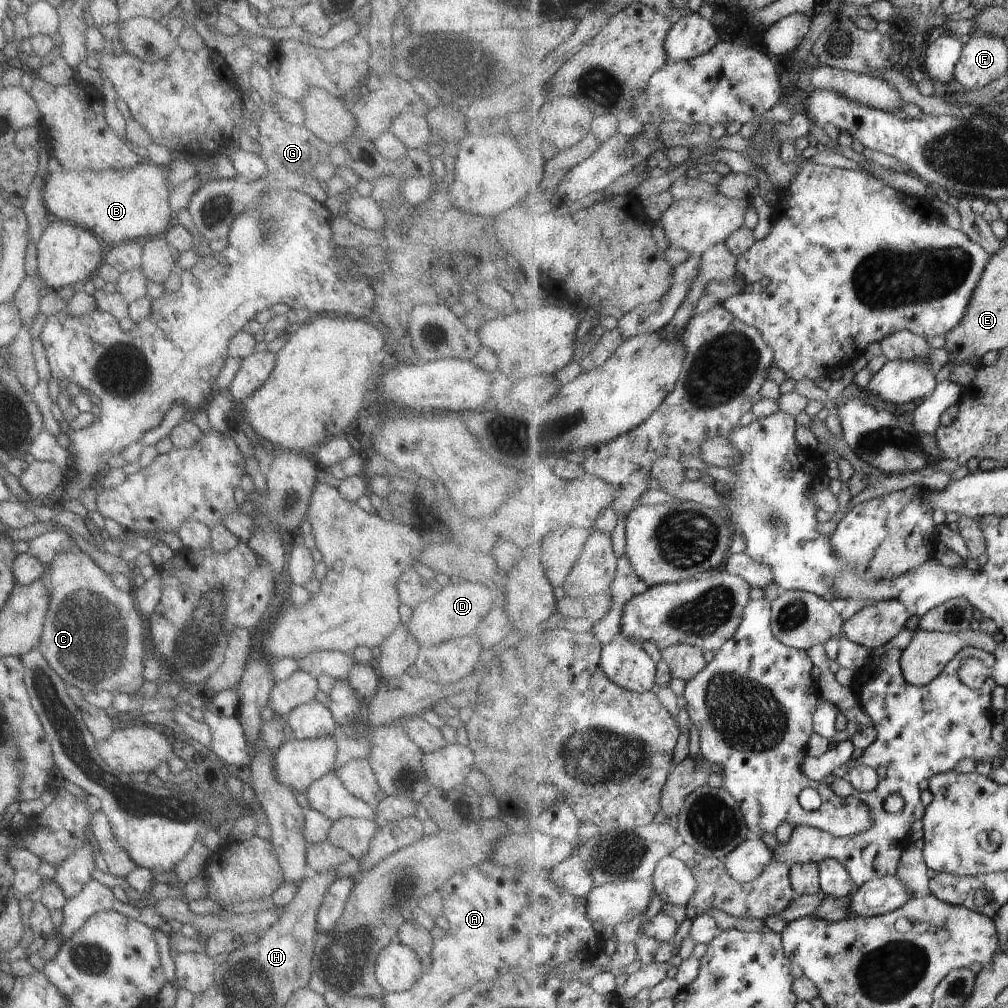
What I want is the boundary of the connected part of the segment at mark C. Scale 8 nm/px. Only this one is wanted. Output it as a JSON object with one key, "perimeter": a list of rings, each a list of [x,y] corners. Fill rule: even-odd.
{"perimeter":[[[71,544],[71,547],[67,547],[65,550],[59,551],[55,554],[52,561],[44,566],[42,574],[47,580],[44,588],[47,589],[48,592],[48,607],[36,647],[39,649],[41,656],[45,659],[45,662],[47,662],[47,664],[57,673],[57,676],[61,678],[64,684],[75,686],[75,688],[79,688],[82,693],[85,692],[86,689],[90,689],[95,692],[123,692],[123,694],[128,694],[130,696],[135,693],[143,682],[142,668],[143,656],[145,656],[145,654],[141,636],[143,636],[146,626],[141,626],[141,616],[139,616],[139,612],[137,612],[137,610],[135,610],[135,606],[133,606],[133,598],[131,598],[127,591],[120,591],[117,587],[115,587],[111,581],[110,575],[102,569],[99,569],[99,567],[93,563],[93,560],[88,554],[82,553],[73,544]]]}

